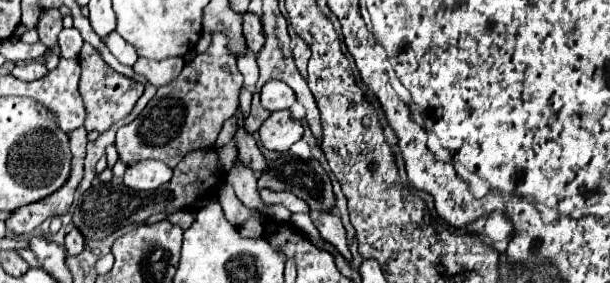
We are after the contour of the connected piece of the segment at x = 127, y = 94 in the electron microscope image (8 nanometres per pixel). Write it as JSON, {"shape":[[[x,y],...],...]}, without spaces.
{"shape":[[[83,44],[79,54],[79,64],[81,64],[81,84],[79,84],[79,92],[81,98],[85,102],[87,108],[87,118],[85,118],[85,130],[97,130],[97,132],[105,132],[109,130],[117,120],[123,120],[133,106],[137,104],[137,100],[143,94],[143,84],[137,84],[121,74],[117,74],[111,66],[107,66],[99,54],[97,48],[93,48],[90,44]]]}

